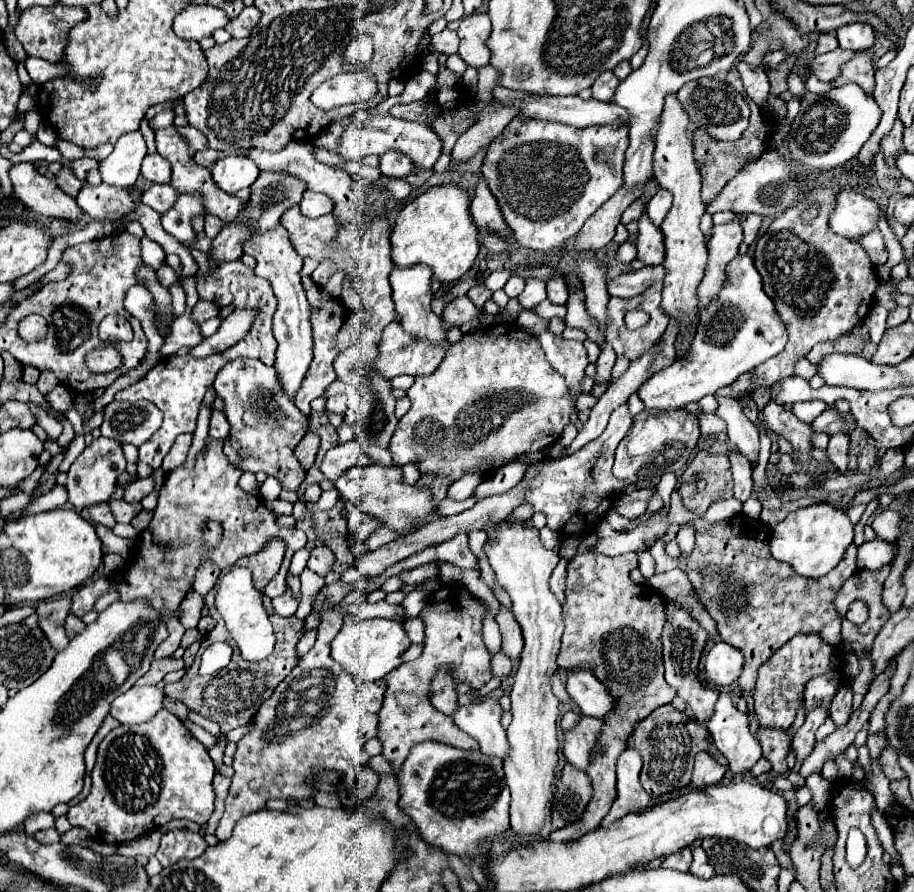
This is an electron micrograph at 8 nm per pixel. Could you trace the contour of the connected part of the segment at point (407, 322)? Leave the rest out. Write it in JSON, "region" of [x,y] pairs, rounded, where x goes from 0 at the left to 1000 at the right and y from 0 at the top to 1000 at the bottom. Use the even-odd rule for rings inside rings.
{"region":[[[430,298],[426,316],[430,323],[432,350],[439,354],[441,370],[456,377],[456,379],[465,379],[469,383],[485,383],[489,377],[482,368],[482,357],[472,348],[474,327],[472,327],[472,303],[469,303],[469,298],[445,298],[445,300]]]}

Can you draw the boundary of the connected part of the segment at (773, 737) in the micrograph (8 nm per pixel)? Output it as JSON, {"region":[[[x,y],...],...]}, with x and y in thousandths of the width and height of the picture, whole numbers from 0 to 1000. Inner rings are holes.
{"region":[[[830,816],[830,825],[839,825],[833,830],[835,839],[835,850],[844,854],[844,863],[848,868],[859,868],[861,865],[861,845],[865,843],[865,830],[861,827],[861,818],[852,816]]]}

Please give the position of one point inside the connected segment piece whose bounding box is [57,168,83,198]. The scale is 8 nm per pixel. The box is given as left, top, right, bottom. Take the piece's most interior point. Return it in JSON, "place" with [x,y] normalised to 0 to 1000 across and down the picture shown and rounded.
{"place":[71,201]}

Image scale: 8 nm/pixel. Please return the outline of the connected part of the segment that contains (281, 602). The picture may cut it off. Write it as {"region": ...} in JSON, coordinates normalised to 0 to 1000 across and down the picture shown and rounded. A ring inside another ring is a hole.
{"region":[[[314,661],[312,666],[299,670],[296,675],[299,675],[299,684],[301,684],[301,688],[305,688],[305,691],[310,691],[310,693],[318,693],[318,691],[323,688],[325,679],[327,679],[327,675],[321,670],[318,661]]]}

